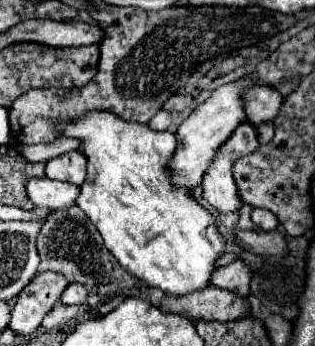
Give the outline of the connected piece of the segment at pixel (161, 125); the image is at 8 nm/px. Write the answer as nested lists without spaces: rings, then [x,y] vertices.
[[[162,110],[152,117],[149,127],[155,131],[166,131],[171,124],[171,115],[168,111]]]

